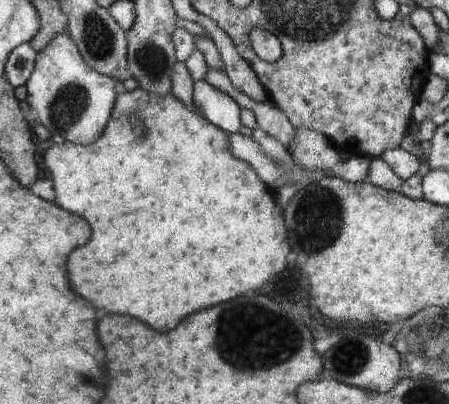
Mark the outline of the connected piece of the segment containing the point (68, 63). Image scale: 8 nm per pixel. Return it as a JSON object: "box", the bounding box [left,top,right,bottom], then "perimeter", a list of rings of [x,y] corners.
{"box":[26,32,124,145],"perimeter":[[[67,32],[65,35],[59,35],[45,51],[39,52],[36,72],[26,87],[29,106],[37,112],[41,123],[49,131],[55,135],[64,136],[69,142],[93,145],[104,136],[109,122],[113,119],[124,84],[117,81],[115,77],[107,77],[97,69],[93,69],[93,66],[89,65],[84,55],[80,53],[79,46],[73,41],[70,32]]]}

